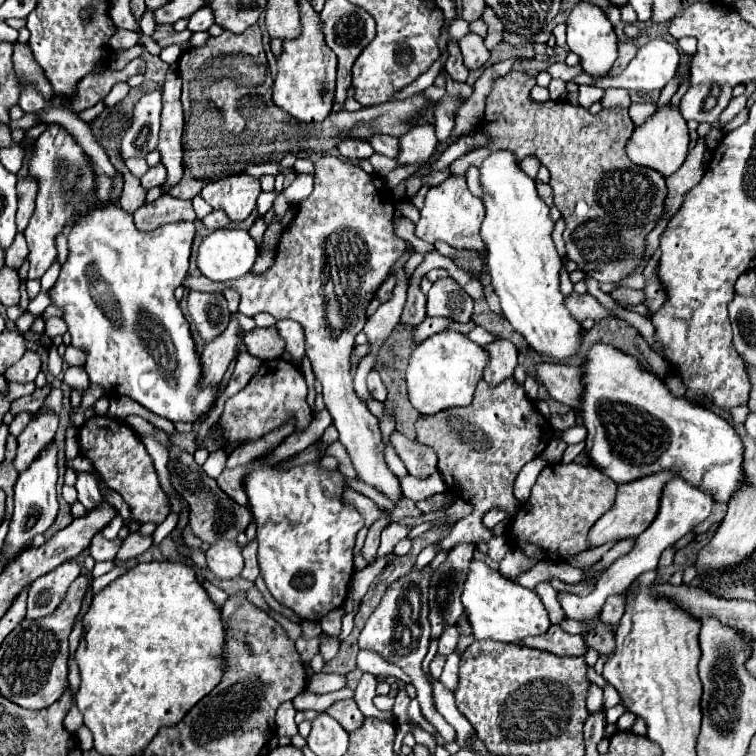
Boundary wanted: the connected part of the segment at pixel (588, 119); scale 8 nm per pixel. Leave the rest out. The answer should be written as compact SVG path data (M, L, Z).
M508 72L504 78L494 82L492 94L486 98L486 112L484 112L484 126L480 132L490 136L490 142L484 148L474 148L454 160L456 176L464 176L470 166L480 166L490 150L510 150L516 160L524 160L526 156L536 156L542 166L550 170L550 186L554 188L554 204L562 212L566 222L564 242L566 242L566 256L578 264L586 276L592 276L600 284L620 284L632 272L642 266L646 236L656 226L664 210L666 198L666 180L656 170L636 166L630 162L626 153L627 142L634 130L634 124L628 110L612 108L602 110L598 116L592 116L582 106L574 106L568 101L548 100L544 103L532 102L528 92L536 85L536 79L522 72Z

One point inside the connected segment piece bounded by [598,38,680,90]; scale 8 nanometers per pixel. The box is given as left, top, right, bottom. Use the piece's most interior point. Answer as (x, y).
(655, 64)

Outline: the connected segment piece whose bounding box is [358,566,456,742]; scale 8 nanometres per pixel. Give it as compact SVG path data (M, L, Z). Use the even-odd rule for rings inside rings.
M426 566L422 570L412 570L410 574L406 574L398 582L394 582L386 590L378 610L366 622L366 626L358 638L358 646L362 650L368 648L368 650L378 652L386 662L402 668L408 676L412 676L414 686L418 690L418 702L422 708L422 716L436 728L436 732L446 742L454 742L456 730L436 712L436 708L432 704L430 684L424 678L424 672L420 668L420 662L424 660L424 656L428 652L428 644L430 644L430 622L428 622L428 582L430 582L430 576L432 576L432 572Z

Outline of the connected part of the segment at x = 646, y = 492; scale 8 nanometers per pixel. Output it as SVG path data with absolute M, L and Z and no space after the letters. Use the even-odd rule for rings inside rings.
M658 472L658 474L646 476L646 478L638 478L634 482L628 482L628 484L620 484L614 506L590 530L590 538L588 538L590 546L602 546L612 540L638 538L654 522L654 518L658 514L658 502L662 496L662 486L666 486L666 482L670 482L672 478L676 478L674 472Z

